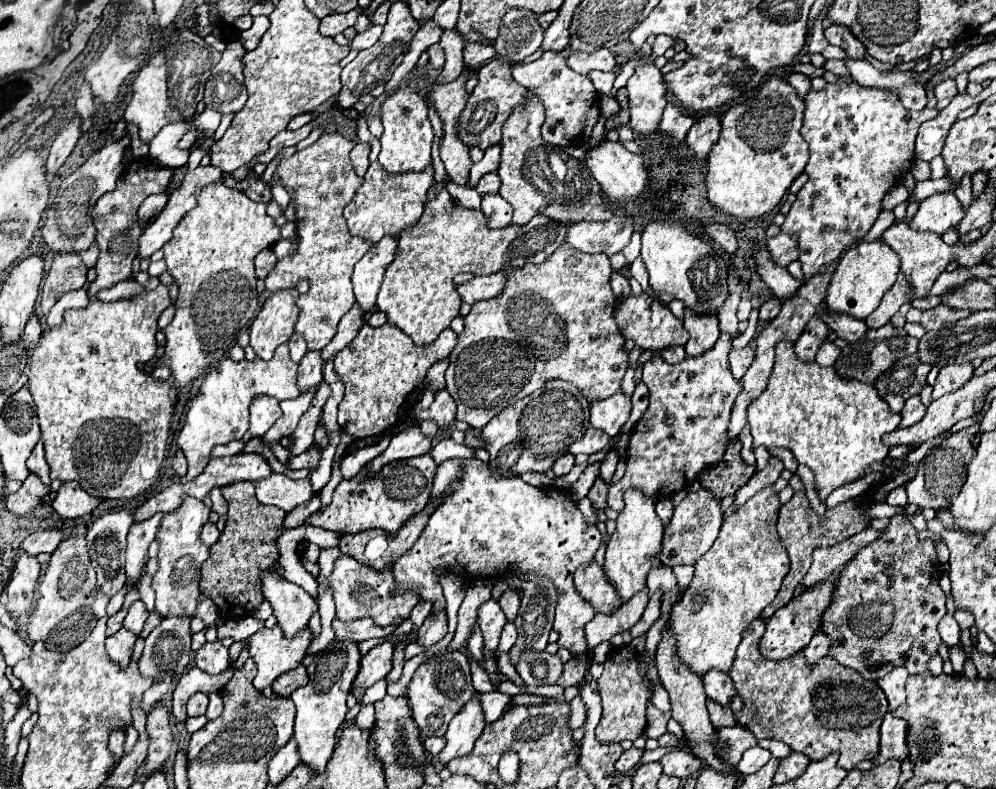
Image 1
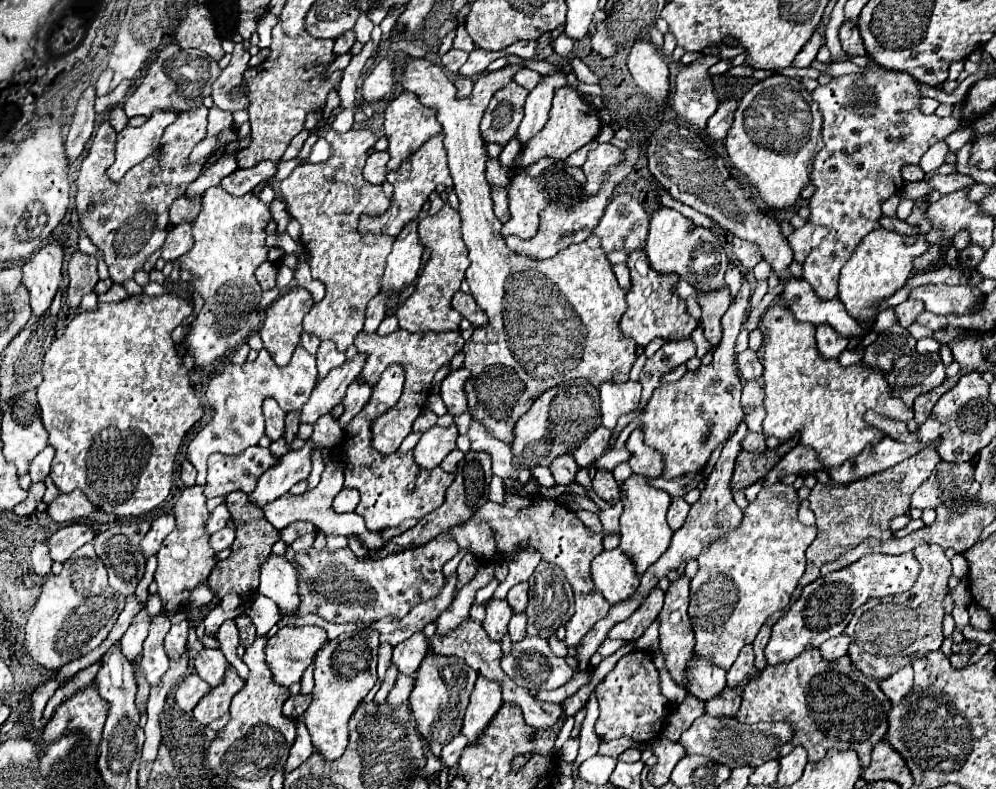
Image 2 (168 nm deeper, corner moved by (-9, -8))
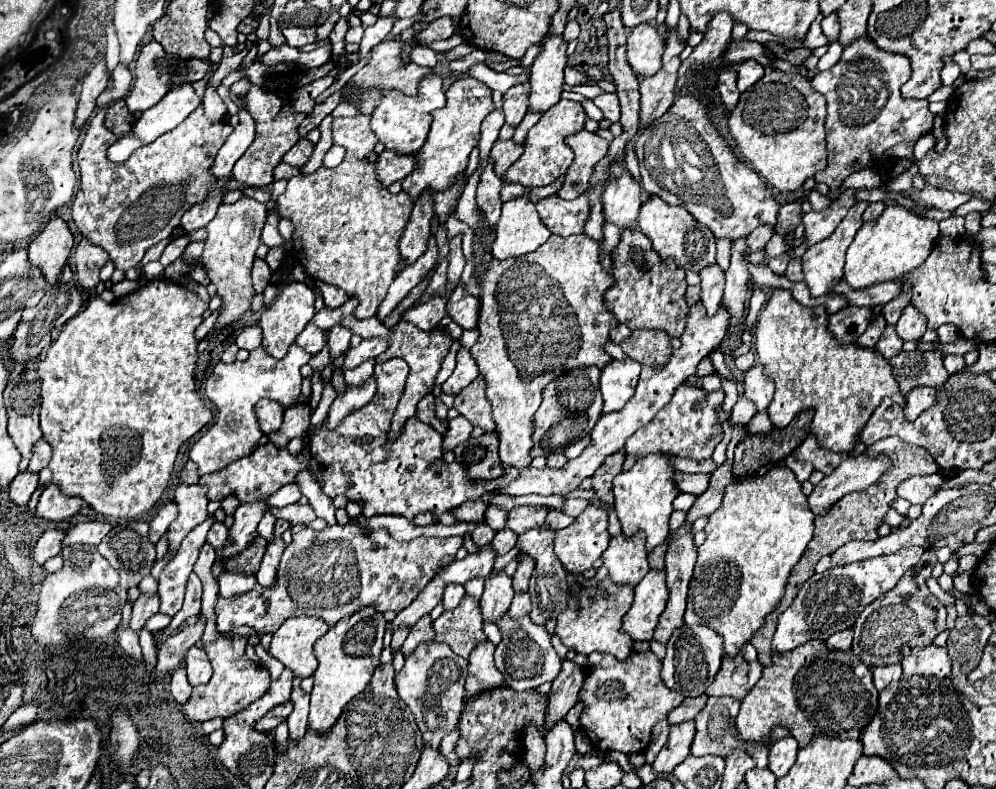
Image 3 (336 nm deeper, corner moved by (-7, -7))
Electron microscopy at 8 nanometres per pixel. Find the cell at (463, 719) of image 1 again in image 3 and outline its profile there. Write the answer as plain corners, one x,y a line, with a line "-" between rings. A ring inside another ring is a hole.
485,641
479,643
471,655
469,655
469,667
467,667
467,683
465,683
465,699
473,697
475,693
481,691
489,691
493,687
503,685
503,675
499,673
499,669
495,667
493,661
493,651
495,645

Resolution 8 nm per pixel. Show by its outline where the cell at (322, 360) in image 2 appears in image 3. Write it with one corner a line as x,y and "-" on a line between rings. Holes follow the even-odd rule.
341,323
333,325
333,329
329,331
329,341
327,341
331,357
345,353
349,349
349,339
351,339
351,331
347,327
343,327

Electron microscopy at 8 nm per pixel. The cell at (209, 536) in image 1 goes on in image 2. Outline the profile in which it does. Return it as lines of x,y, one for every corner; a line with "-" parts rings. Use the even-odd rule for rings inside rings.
223,528
223,530
215,532
215,534
211,534
209,544
211,544
211,548
213,548
215,552
221,552
221,550
229,548
229,546
233,544
233,540
235,540
235,530
231,530
231,528

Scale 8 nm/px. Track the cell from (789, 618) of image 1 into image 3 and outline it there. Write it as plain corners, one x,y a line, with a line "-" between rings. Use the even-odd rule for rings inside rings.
909,547
909,549
901,549
893,555
871,557
871,559
859,561
859,563
851,563
847,567
835,567
821,575
815,573
809,581
805,581
805,585
793,599
791,607
781,613
777,631
773,635
773,651
785,653
785,651
799,647
801,643
805,643
809,639
825,641
829,635
833,635
841,629
853,627
859,613
869,603
873,603
879,595
893,589
899,583
899,579
903,577
903,573
917,563
917,559
923,555
923,551
925,549
921,549
921,547

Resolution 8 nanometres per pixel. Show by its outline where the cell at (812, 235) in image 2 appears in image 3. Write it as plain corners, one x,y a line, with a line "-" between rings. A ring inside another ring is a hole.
847,189
829,207
825,207
821,211
809,211
809,213
805,213
803,215
805,243
807,245
815,245
821,239
827,239
835,231
835,227
841,223
841,219
847,215
847,209
853,203
855,203
855,189

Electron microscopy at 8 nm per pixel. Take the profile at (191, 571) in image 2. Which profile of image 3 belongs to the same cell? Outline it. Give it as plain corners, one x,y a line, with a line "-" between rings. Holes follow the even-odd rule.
179,485
175,491
175,503
179,507
179,517
171,523
169,549
175,551
185,535
207,519
207,491
203,485

